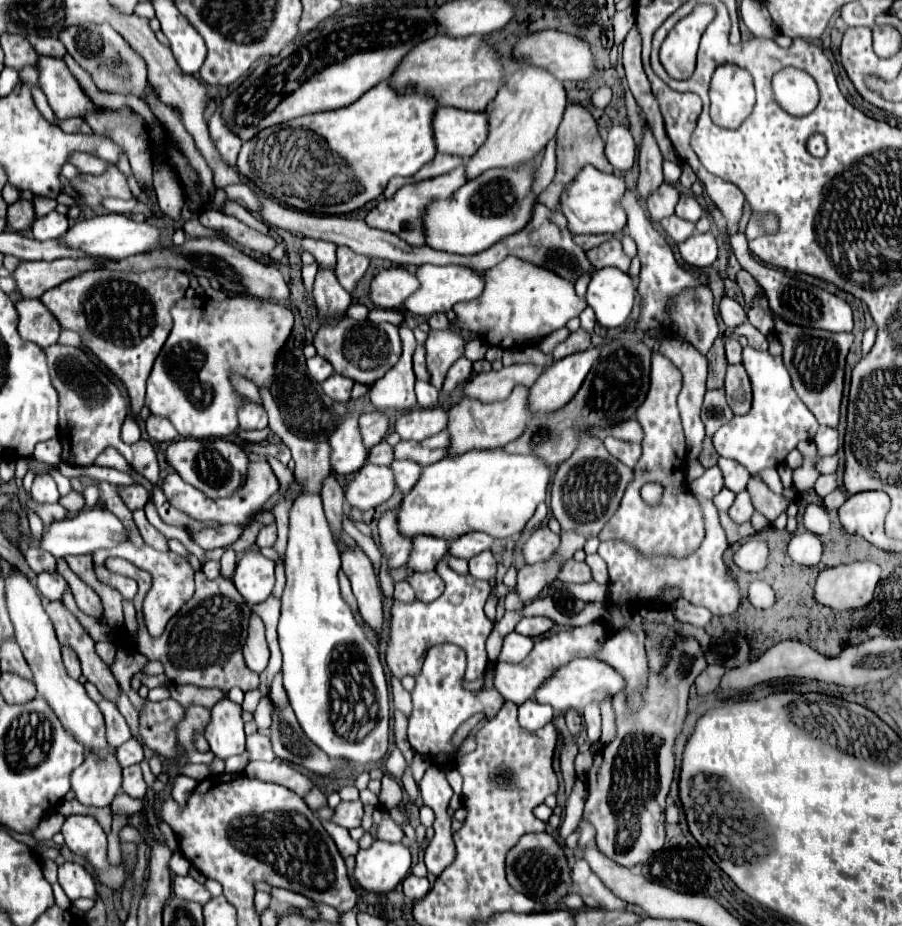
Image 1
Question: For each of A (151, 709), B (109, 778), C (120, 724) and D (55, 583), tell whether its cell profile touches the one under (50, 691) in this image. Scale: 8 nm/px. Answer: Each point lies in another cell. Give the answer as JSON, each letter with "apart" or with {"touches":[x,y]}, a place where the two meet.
{"A":"apart","B":{"touches":[97,752]},"C":{"touches":[104,725]},"D":{"touches":[38,591]}}

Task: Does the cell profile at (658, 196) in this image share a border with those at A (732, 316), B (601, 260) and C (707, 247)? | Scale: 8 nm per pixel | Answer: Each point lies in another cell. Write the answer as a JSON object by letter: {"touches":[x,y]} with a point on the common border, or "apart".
{"A":"apart","B":"apart","C":"apart"}

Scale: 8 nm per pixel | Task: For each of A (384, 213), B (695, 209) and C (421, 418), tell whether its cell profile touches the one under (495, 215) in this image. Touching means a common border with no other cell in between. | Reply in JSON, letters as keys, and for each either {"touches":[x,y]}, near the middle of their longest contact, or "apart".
{"A":{"touches":[432,203]},"B":"apart","C":"apart"}

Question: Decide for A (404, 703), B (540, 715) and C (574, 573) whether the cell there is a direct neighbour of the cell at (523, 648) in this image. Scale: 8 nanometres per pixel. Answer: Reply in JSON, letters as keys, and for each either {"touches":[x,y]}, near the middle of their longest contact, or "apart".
{"A":"apart","B":"apart","C":"apart"}

